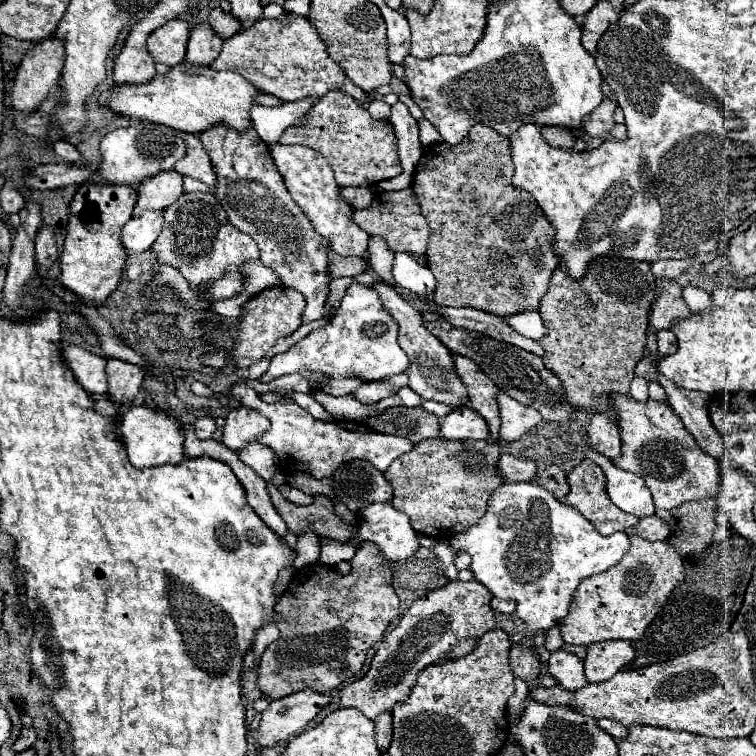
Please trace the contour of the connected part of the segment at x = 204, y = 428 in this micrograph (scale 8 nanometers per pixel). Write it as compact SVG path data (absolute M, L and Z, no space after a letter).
M200 418L194 422L194 430L196 430L196 436L200 436L200 440L208 440L212 438L214 430L216 430L216 424L214 424L214 418Z

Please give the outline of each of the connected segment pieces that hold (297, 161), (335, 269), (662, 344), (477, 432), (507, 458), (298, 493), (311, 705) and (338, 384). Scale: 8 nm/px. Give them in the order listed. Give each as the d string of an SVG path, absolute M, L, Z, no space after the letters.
M276 142L268 146L268 152L280 170L290 196L304 210L304 214L308 214L316 232L326 234L332 252L343 257L362 256L368 248L369 236L352 222L352 208L340 198L340 188L334 182L334 174L328 162L306 146L286 146Z
M332 258L330 260L330 274L332 276L358 276L364 272L362 258Z
M662 330L658 334L658 350L662 356L668 356L668 354L674 354L678 350L678 340L674 336L672 330Z
M458 408L442 420L442 436L448 440L490 440L488 422L472 408Z
M502 454L500 460L498 460L498 474L506 484L510 484L510 482L530 482L536 476L536 464L532 460L522 458L522 456Z
M282 484L282 486L278 486L278 490L280 490L280 494L288 502L292 502L296 506L308 506L308 504L312 504L312 496L306 496L302 490L298 490L298 488L290 486L290 484Z
M302 690L280 700L272 700L262 712L258 742L262 748L272 748L276 744L286 744L292 736L304 732L306 724L320 712L322 706L330 702L330 696Z
M346 379L346 380L328 380L322 390L326 394L331 396L344 396L350 395L354 390L361 386L361 382L358 380Z

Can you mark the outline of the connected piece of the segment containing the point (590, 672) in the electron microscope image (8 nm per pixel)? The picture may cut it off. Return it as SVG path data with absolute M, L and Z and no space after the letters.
M606 640L600 644L590 644L584 660L584 674L588 682L606 682L632 658L634 648L630 642Z

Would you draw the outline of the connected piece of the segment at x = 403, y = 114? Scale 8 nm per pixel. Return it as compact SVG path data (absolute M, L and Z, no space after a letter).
M396 102L392 106L390 122L394 126L398 148L400 148L398 156L400 156L400 164L402 164L402 174L376 184L376 190L380 190L380 192L382 190L386 190L386 192L388 190L402 190L402 188L410 186L414 168L416 168L416 164L418 164L420 156L422 156L422 144L420 144L420 138L418 138L418 126L416 126L416 120L410 116L406 104Z

